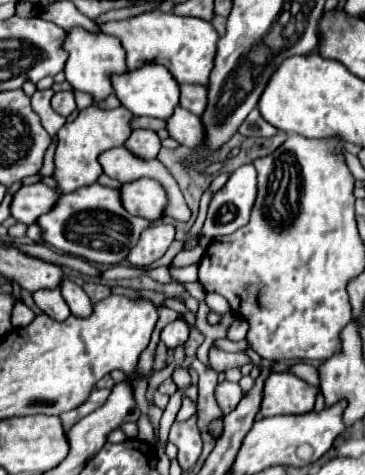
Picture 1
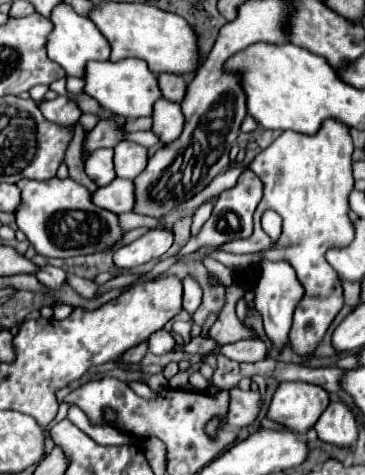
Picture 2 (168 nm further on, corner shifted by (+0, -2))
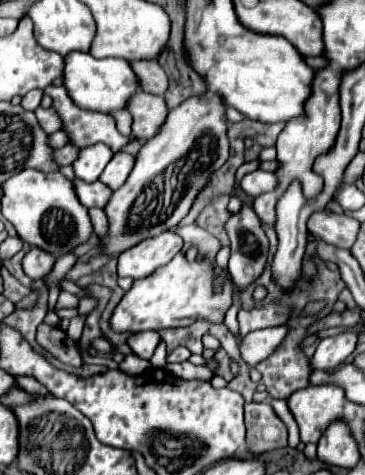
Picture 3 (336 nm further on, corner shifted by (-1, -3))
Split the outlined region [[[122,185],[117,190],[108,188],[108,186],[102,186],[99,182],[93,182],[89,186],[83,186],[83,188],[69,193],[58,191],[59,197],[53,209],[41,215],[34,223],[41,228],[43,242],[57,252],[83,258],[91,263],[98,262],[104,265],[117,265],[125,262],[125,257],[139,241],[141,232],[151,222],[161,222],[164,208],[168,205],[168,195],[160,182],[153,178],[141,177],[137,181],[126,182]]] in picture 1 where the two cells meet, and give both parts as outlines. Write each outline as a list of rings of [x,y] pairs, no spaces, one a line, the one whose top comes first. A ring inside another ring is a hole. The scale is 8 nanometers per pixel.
[[[141,177],[122,185],[118,189],[121,205],[124,205],[129,214],[142,216],[150,222],[161,222],[164,208],[168,205],[168,195],[160,182]]]
[[[99,182],[69,193],[58,193],[53,209],[37,218],[34,224],[41,228],[43,242],[62,254],[104,265],[123,263],[139,241],[141,232],[151,224],[142,216],[129,214],[121,205],[120,192]]]

